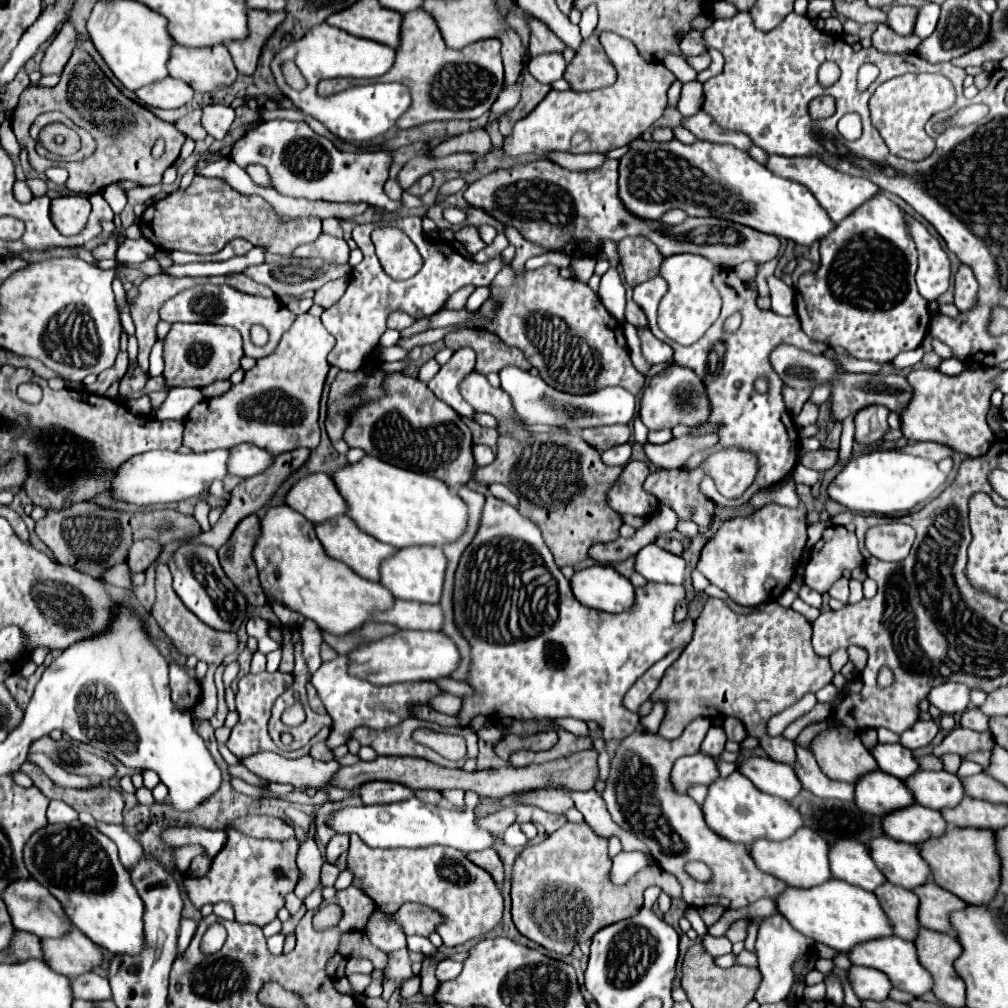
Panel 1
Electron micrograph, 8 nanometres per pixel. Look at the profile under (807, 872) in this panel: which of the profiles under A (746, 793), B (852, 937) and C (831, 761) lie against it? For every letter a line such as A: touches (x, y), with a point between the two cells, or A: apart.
A: touches (776, 841)
B: touches (810, 887)
C: apart

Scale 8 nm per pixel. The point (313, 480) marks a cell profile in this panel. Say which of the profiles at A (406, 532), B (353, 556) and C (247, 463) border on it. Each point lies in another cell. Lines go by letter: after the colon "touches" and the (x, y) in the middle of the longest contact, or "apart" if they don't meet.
A: touches (341, 494)
B: touches (331, 519)
C: apart

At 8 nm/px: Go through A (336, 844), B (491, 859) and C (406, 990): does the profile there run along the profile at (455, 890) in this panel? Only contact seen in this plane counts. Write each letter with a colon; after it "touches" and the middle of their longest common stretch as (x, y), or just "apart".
A: touches (348, 843)
B: touches (483, 869)
C: apart

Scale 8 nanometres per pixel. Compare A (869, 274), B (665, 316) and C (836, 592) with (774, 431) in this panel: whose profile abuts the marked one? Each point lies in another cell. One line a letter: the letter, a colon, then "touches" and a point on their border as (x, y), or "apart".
A: touches (809, 335)
B: touches (713, 322)
C: apart

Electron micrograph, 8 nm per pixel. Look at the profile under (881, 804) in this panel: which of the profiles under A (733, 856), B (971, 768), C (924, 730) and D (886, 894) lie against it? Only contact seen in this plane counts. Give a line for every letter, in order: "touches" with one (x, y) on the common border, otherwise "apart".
A: apart
B: apart
C: apart
D: apart

